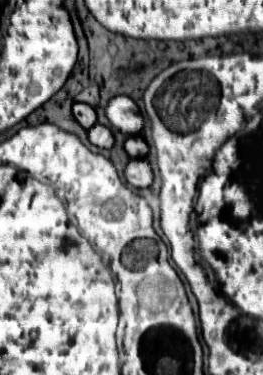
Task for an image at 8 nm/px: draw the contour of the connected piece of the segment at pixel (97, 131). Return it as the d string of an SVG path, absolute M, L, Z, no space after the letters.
M99 123L89 129L89 141L101 149L111 149L115 145L115 137L113 137L111 129L105 125L99 125Z

